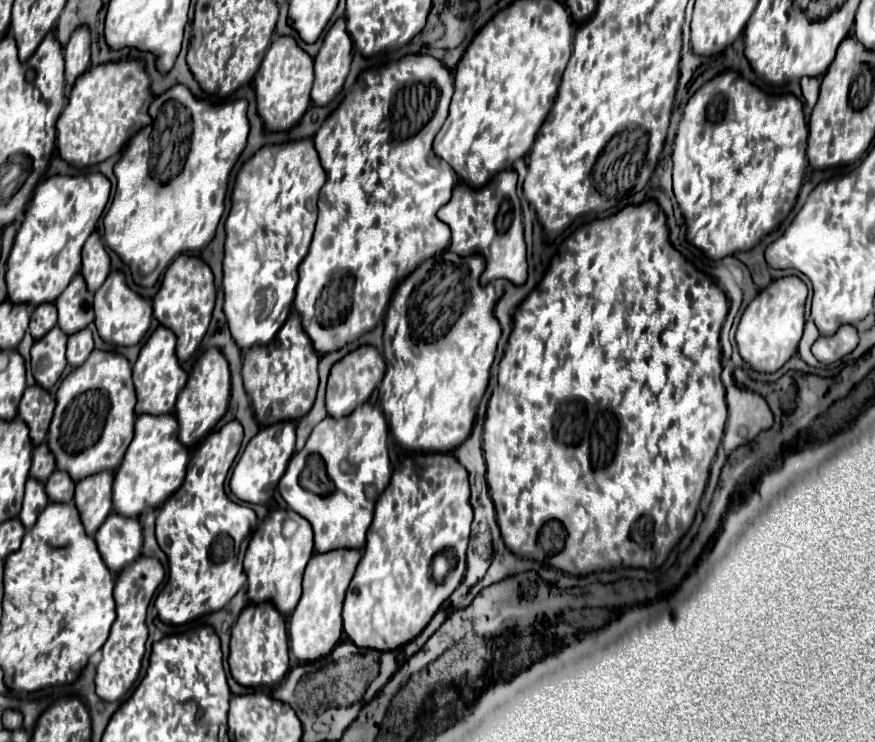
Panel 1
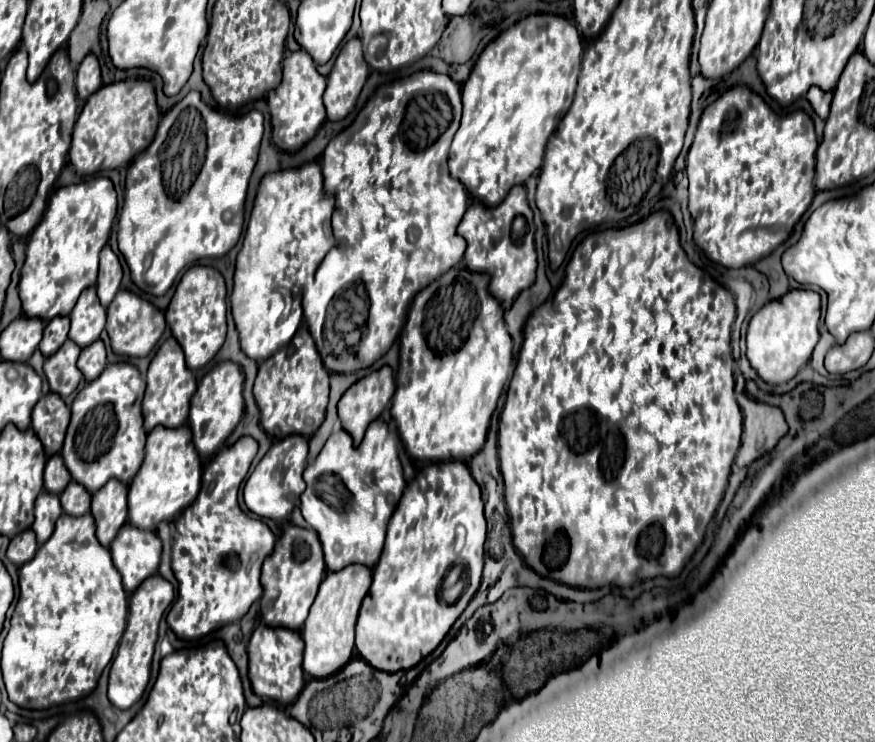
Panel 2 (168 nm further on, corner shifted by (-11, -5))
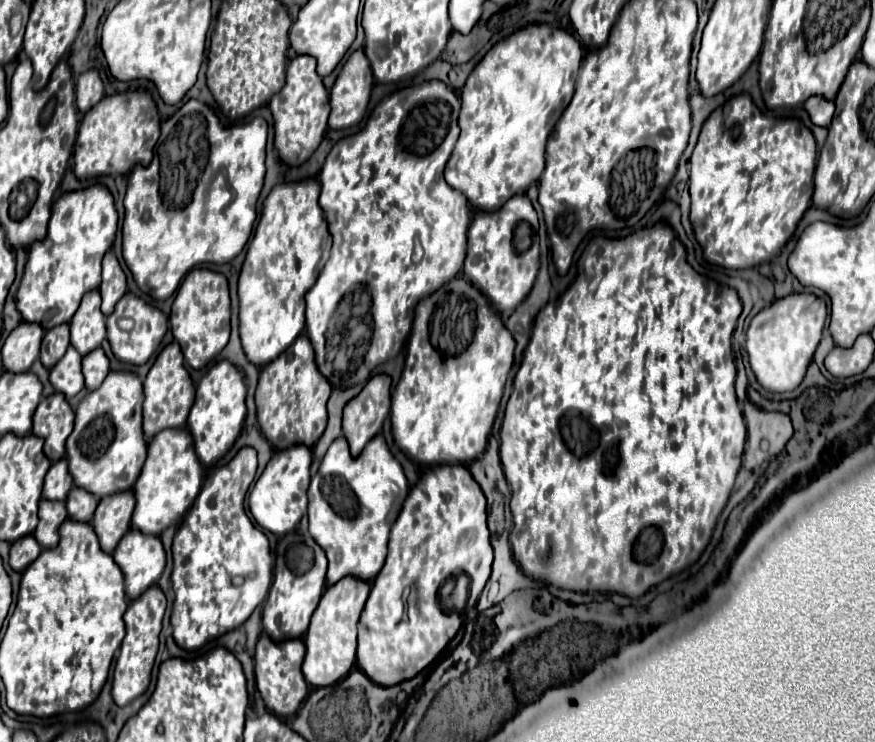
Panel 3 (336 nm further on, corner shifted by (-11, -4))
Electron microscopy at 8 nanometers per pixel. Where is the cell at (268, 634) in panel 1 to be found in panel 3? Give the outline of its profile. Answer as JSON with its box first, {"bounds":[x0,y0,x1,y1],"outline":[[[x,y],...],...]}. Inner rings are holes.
{"bounds":[255,632,309,718],"outline":[[[265,632],[261,634],[257,642],[257,652],[255,652],[255,682],[257,690],[267,706],[269,712],[275,716],[287,718],[295,716],[297,710],[301,708],[305,696],[309,694],[309,686],[303,678],[301,664],[305,658],[305,644],[303,640],[285,640],[285,642],[273,642]]]}

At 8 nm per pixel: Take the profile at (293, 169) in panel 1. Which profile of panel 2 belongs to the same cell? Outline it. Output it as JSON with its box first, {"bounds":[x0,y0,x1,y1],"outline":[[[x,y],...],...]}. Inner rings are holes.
{"bounds":[231,161,335,361],"outline":[[[317,161],[305,163],[297,169],[283,169],[277,173],[267,173],[257,189],[253,211],[247,223],[243,247],[235,263],[235,285],[231,293],[231,313],[239,331],[241,349],[247,357],[261,361],[285,347],[295,335],[301,319],[301,289],[309,275],[315,273],[327,251],[335,245],[331,233],[331,215],[335,209],[333,197],[325,193],[323,171]]]}

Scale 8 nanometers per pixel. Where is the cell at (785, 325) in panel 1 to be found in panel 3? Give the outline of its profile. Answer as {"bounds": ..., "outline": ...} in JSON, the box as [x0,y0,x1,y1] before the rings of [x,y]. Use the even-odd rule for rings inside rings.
{"bounds":[745,294,827,392],"outline":[[[789,294],[763,308],[749,324],[745,350],[757,382],[769,392],[791,392],[805,378],[827,320],[825,300],[815,294]]]}

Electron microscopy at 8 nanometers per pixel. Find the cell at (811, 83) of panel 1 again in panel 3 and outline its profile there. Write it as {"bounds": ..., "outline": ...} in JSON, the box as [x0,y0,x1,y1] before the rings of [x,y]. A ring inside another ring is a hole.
{"bounds":[805,96,835,128],"outline":[[[811,96],[807,102],[805,102],[805,110],[811,118],[811,122],[815,126],[823,126],[827,128],[833,120],[833,112],[835,112],[835,104],[821,98],[821,96]]]}

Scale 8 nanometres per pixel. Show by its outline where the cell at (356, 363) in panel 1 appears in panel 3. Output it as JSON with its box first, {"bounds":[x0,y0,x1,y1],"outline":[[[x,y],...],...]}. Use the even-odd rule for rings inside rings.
{"bounds":[343,374,391,458],"outline":[[[387,374],[373,376],[365,388],[343,410],[343,436],[357,458],[365,444],[381,432],[383,420],[391,408],[391,378]]]}

